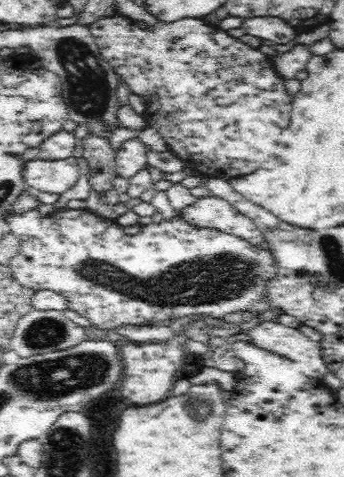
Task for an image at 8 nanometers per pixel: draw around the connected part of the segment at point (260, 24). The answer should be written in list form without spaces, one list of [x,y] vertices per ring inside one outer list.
[[[252,16],[252,18],[242,18],[240,28],[246,34],[252,34],[261,40],[272,40],[275,44],[286,44],[292,40],[294,32],[292,27],[286,25],[284,21],[273,16]]]

